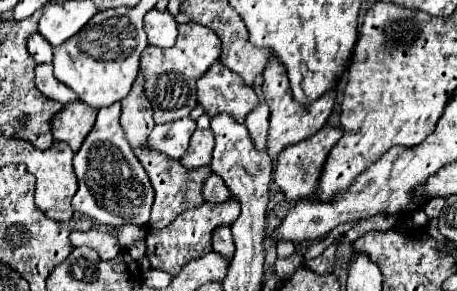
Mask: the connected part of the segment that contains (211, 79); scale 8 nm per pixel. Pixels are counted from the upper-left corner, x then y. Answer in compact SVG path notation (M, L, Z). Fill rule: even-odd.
M214 62L210 70L198 80L198 104L208 116L226 112L244 124L248 112L258 104L256 92L238 78L232 70L226 70L222 62Z

